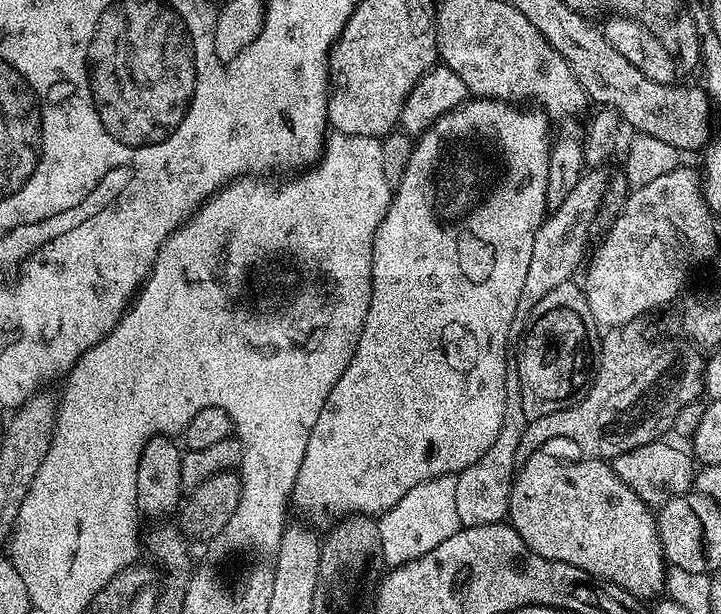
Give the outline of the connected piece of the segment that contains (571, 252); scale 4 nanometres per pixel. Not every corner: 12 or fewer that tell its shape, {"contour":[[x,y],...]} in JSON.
{"contour":[[588,170],[534,234],[504,336],[494,446],[456,476],[466,528],[499,524],[529,420],[518,378],[532,307],[583,265],[609,173]]}

